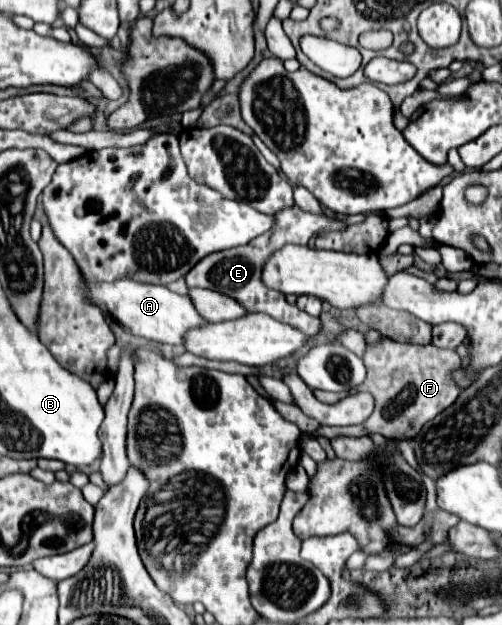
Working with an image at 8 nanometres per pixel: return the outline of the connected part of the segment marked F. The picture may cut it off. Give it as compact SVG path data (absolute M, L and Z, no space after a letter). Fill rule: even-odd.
M380 337L378 343L366 343L364 365L368 369L366 381L360 391L368 391L374 397L374 411L362 425L350 427L318 427L308 433L310 437L336 437L336 435L366 435L380 433L384 437L414 437L424 423L434 419L446 407L454 403L460 389L452 383L452 371L460 367L456 351L440 349L434 343L416 345L400 343L390 337Z

